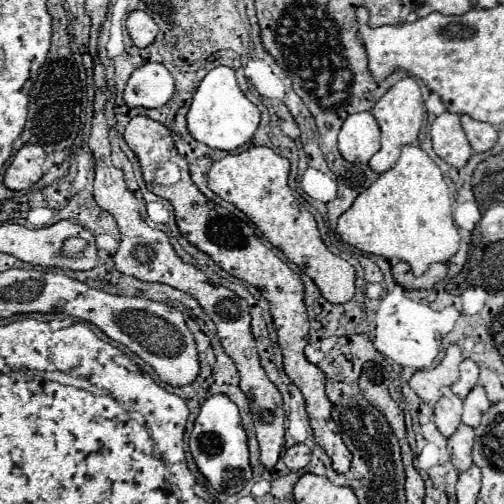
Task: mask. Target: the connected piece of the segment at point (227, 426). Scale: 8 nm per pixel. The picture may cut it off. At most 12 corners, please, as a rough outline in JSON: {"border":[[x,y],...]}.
{"border":[[232,399],[204,401],[190,453],[226,495],[252,479],[248,437]]}

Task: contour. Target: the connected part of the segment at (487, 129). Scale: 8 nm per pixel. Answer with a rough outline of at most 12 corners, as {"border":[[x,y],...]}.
{"border":[[460,115],[462,129],[476,153],[494,147],[494,125]]}

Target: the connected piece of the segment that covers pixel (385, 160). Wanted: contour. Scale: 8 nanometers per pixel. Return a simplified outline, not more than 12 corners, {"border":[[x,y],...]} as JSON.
{"border":[[412,77],[400,79],[374,105],[382,149],[368,161],[392,169],[424,119]]}

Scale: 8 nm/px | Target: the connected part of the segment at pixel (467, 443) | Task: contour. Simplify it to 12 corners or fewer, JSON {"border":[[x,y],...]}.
{"border":[[460,423],[448,439],[452,465],[464,471],[472,465],[474,429]]}

